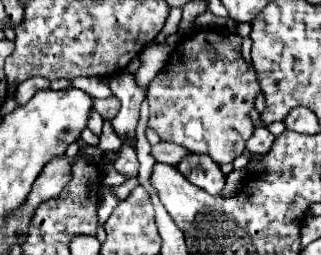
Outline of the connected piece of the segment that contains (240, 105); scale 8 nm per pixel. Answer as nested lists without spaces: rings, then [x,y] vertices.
[[[198,28],[178,42],[174,56],[148,86],[148,126],[160,140],[206,154],[216,164],[228,164],[246,150],[246,140],[254,132],[250,112],[260,94],[260,82],[254,66],[240,52],[242,38],[218,28]]]

